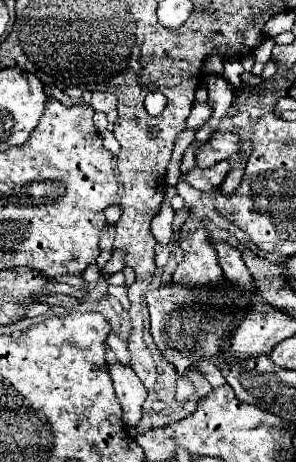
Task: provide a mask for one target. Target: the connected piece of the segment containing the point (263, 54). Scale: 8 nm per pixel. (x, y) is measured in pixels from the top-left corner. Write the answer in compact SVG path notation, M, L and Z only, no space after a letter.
M266 38L263 43L254 50L253 54L255 56L255 64L251 71L253 75L258 76L262 73L266 63L270 59L272 49L275 45L275 40L272 38Z

